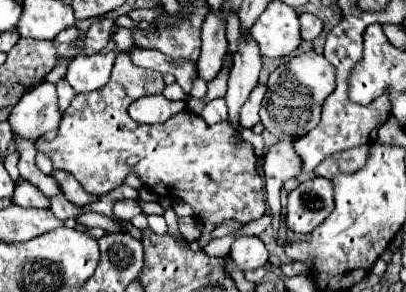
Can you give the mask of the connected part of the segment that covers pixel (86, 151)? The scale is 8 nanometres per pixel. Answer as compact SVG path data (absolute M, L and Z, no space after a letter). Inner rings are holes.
M119 53L111 71L111 79L105 87L91 91L91 93L79 93L73 97L71 105L65 109L59 133L53 141L37 141L37 151L45 153L55 169L65 169L75 179L83 185L85 191L93 195L103 195L119 185L123 185L123 179L129 173L135 173L141 181L143 187L153 189L161 197L169 199L181 199L189 203L195 211L195 217L201 221L209 221L215 227L223 225L225 221L233 219L241 225L259 219L267 211L267 201L263 193L263 181L257 173L257 157L253 153L253 147L245 141L241 141L233 127L229 123L217 123L217 125L207 125L203 117L193 115L189 111L183 111L175 117L171 117L167 123L161 125L139 125L127 115L127 109L133 101L145 95L155 95L161 93L165 87L163 75L155 73L151 69L141 69L135 67L129 59L129 53ZM129 157L139 157L137 165L127 165Z

